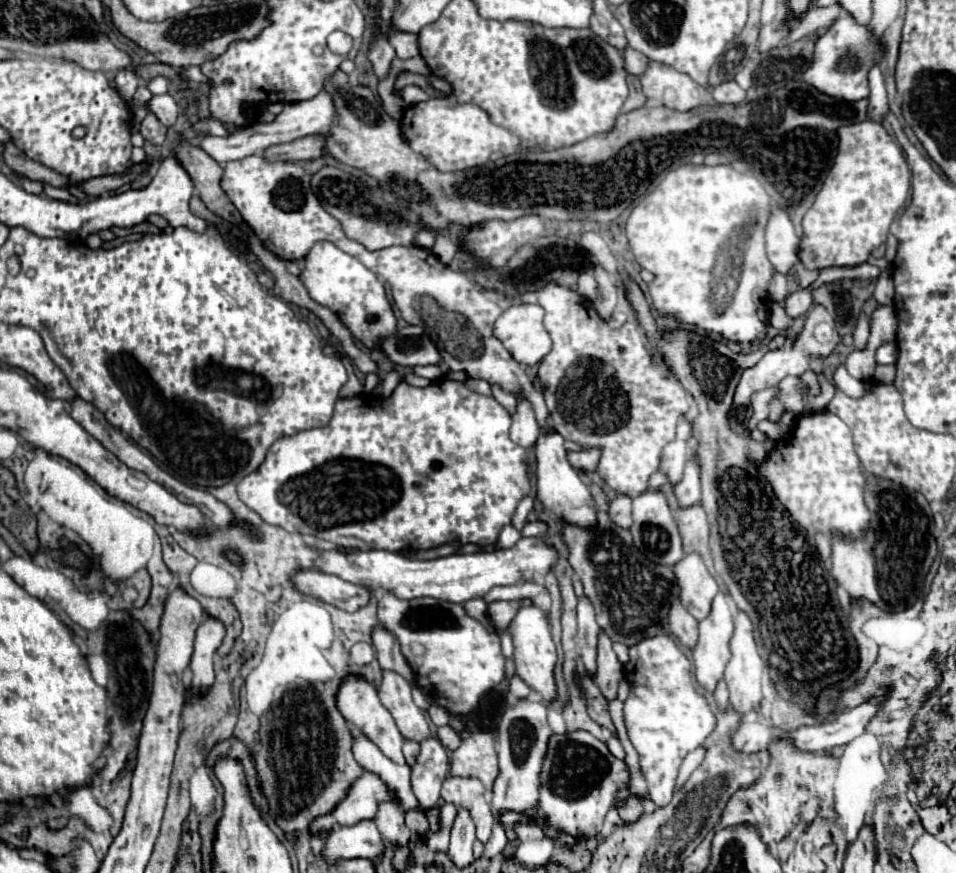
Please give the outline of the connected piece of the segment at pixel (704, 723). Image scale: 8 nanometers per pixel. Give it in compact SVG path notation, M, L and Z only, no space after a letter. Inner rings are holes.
M664 633L656 635L654 639L642 639L638 645L630 647L630 663L626 665L626 679L632 687L630 695L624 703L624 723L628 729L628 737L640 755L640 769L648 783L650 799L656 803L656 807L664 807L666 803L670 803L670 799L674 795L674 779L678 775L678 769L680 769L686 753L704 745L706 737L714 731L716 719L714 719L704 695L696 687L696 681L692 677L690 659L678 649L674 639Z

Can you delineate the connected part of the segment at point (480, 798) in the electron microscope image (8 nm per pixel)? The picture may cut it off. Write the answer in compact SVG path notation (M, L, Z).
M448 777L442 785L442 799L456 807L468 809L476 823L476 835L482 843L488 841L494 825L494 815L488 799L484 797L484 787L478 779Z

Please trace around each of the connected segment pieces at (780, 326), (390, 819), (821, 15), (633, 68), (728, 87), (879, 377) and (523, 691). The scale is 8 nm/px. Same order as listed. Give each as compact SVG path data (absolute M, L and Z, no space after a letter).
M774 303L770 307L770 323L772 327L776 327L778 331L786 331L790 327L790 317L784 313L784 307L780 303Z
M380 803L378 815L376 815L376 825L388 845L394 847L404 847L410 843L410 829L404 825L404 813L398 805L394 803Z
M834 3L834 5L828 5L828 7L816 5L816 7L812 7L812 9L798 21L798 25L790 31L788 37L790 37L792 41L802 39L804 35L816 33L818 29L832 25L840 15L842 15L842 7L836 5L836 3Z
M626 49L624 51L624 63L626 63L626 69L628 69L628 73L632 73L632 75L644 75L644 71L646 71L646 63L648 63L648 57L646 55L642 55L640 51L634 51L634 49Z
M726 81L718 87L714 87L714 101L720 105L736 105L746 99L746 91L736 85L736 81Z
M877 365L875 368L874 378L876 381L884 381L884 383L892 383L896 377L895 365Z
M514 675L514 677L510 679L510 693L512 693L514 697L518 697L518 699L526 699L528 693L530 693L530 689L528 689L528 685L526 685L518 675Z

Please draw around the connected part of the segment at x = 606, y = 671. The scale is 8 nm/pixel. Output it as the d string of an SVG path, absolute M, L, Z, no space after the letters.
M602 631L598 639L598 671L594 681L598 683L602 695L612 701L618 693L618 681L624 677L624 665L618 661L610 637Z

